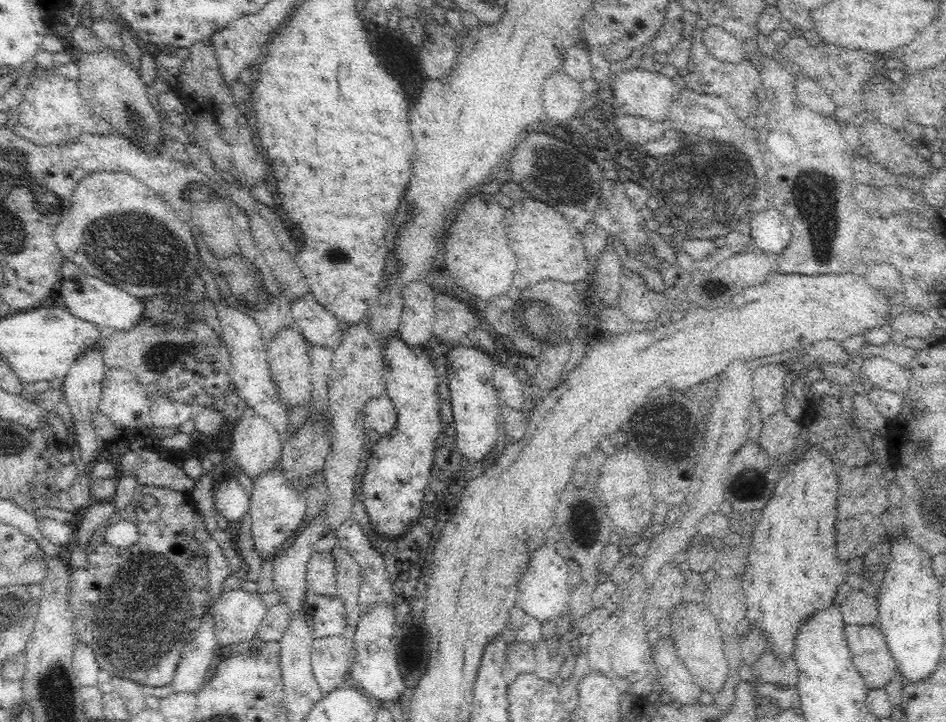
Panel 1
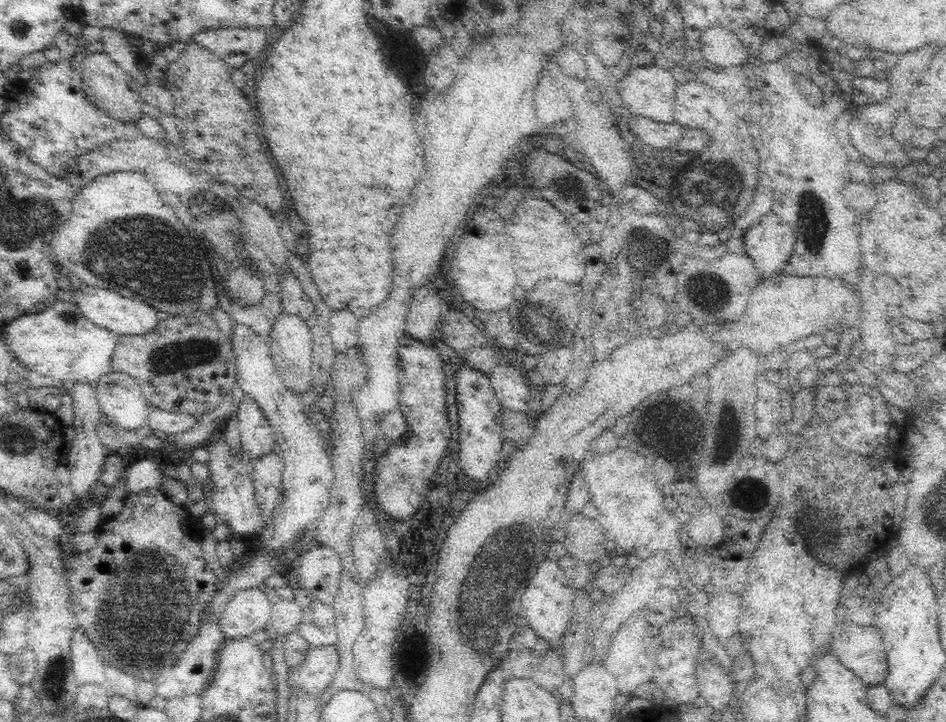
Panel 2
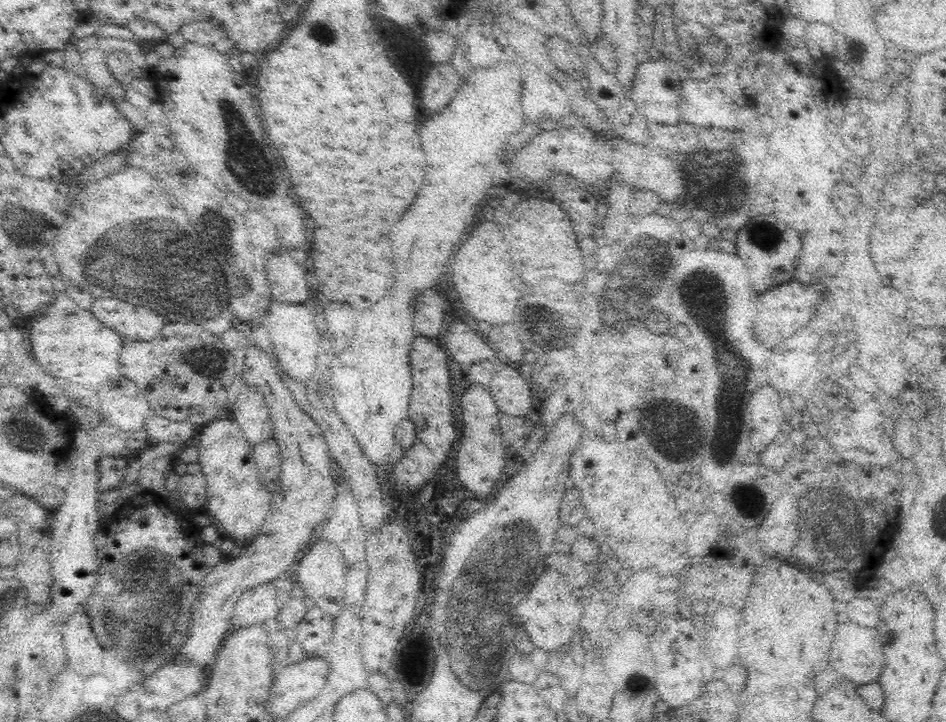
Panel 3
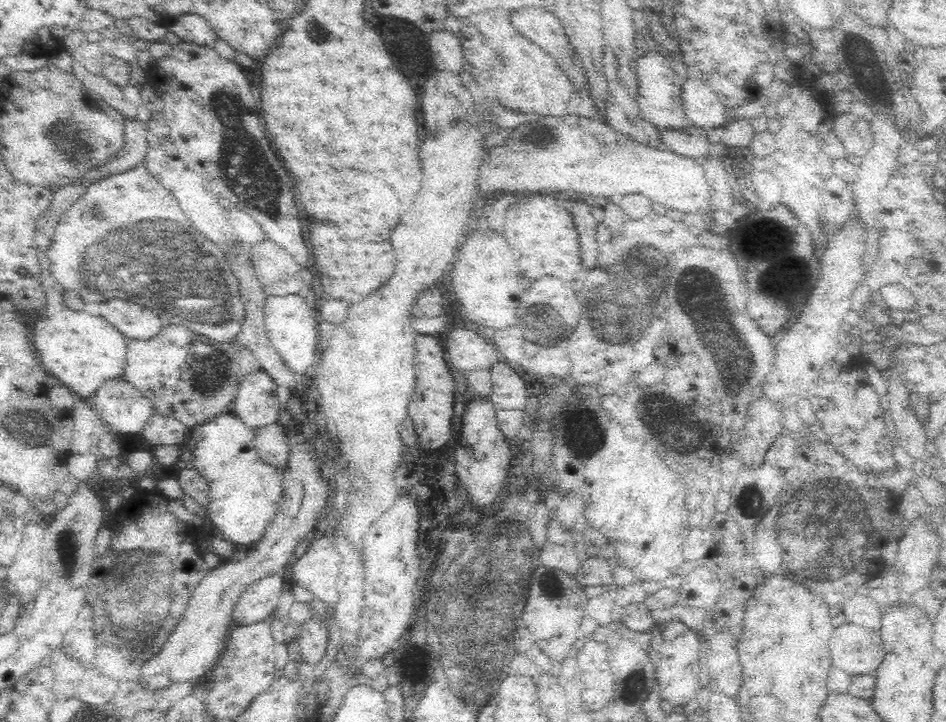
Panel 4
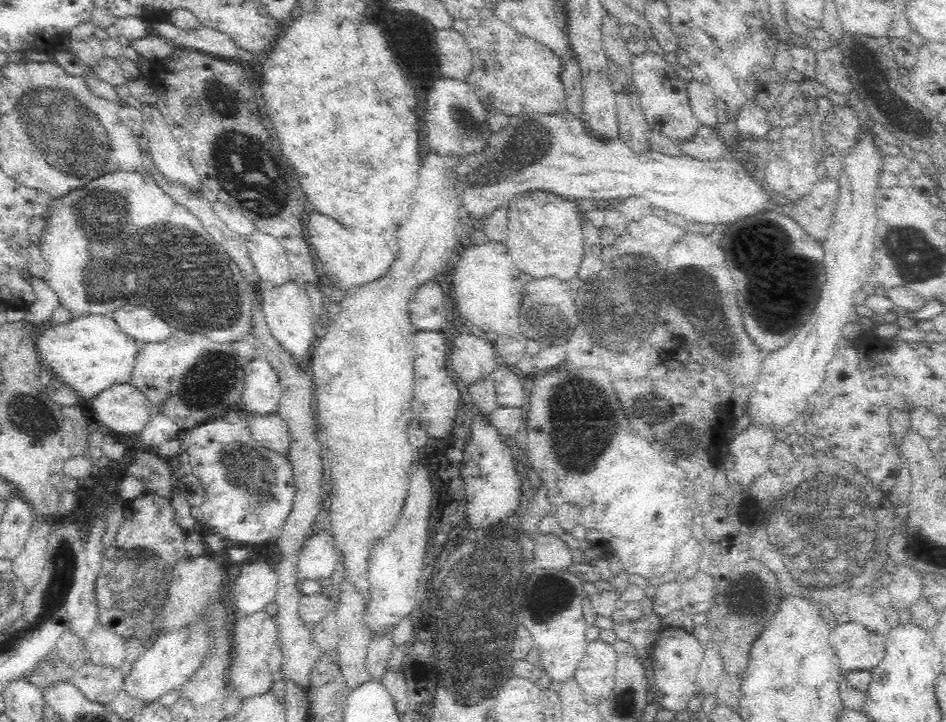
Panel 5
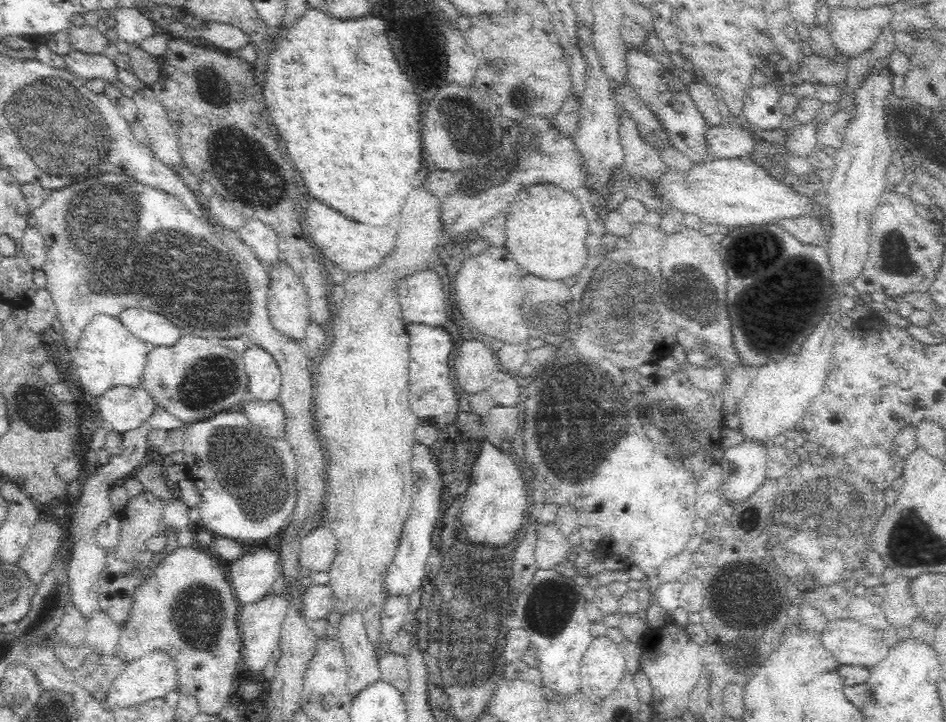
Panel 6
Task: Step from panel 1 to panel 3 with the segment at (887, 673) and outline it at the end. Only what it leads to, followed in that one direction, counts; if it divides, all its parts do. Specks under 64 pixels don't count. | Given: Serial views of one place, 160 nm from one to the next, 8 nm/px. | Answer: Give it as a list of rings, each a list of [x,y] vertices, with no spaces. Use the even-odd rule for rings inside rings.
[[[852,622],[838,626],[832,644],[830,664],[836,672],[840,672],[844,678],[856,684],[871,682],[872,678],[876,681],[884,668],[884,654],[882,650],[878,650],[876,658],[866,658],[866,628],[862,638],[858,640],[854,638],[856,630],[858,626]]]

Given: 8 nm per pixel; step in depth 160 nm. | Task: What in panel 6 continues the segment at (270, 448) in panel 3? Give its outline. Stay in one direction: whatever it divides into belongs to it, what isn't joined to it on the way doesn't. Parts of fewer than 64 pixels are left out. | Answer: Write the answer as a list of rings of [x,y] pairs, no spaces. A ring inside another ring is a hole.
[[[246,400],[240,407],[250,424],[268,438],[285,436],[285,414],[280,404],[275,401],[261,403],[259,400]]]

